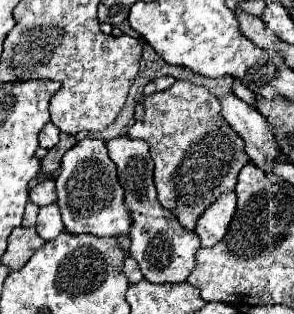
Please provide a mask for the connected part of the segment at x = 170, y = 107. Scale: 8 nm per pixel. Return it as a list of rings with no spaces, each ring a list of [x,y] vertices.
[[[175,82],[171,88],[167,88],[163,92],[149,94],[143,100],[143,110],[145,110],[143,118],[137,120],[129,128],[127,136],[141,138],[149,144],[151,158],[155,162],[155,186],[157,186],[159,202],[165,208],[169,208],[187,230],[193,230],[201,212],[219,194],[235,188],[241,168],[249,162],[243,138],[223,120],[223,116],[219,112],[217,98],[207,88],[195,86],[191,82]]]

